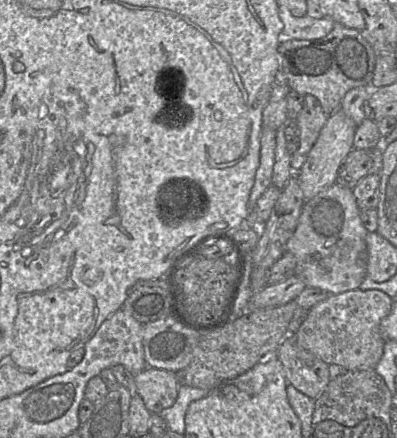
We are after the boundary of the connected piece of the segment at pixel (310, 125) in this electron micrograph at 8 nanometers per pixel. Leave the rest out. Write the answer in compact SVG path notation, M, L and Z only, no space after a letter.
M304 95L302 109L295 119L300 131L300 146L291 156L293 173L300 171L329 116L324 112L316 97Z

